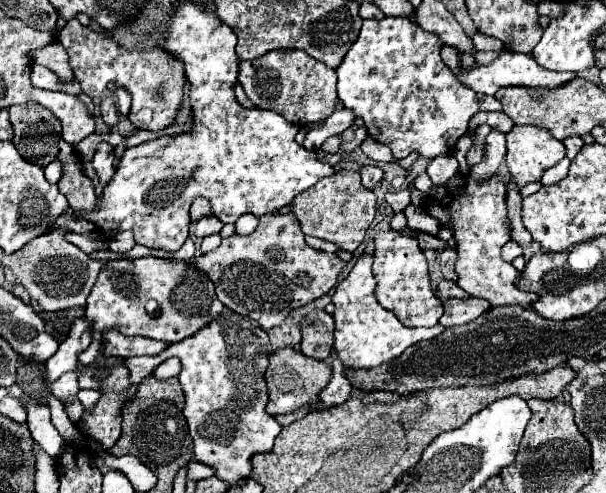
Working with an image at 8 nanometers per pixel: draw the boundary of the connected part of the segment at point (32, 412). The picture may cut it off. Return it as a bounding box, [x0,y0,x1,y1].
[25,397,67,462]

